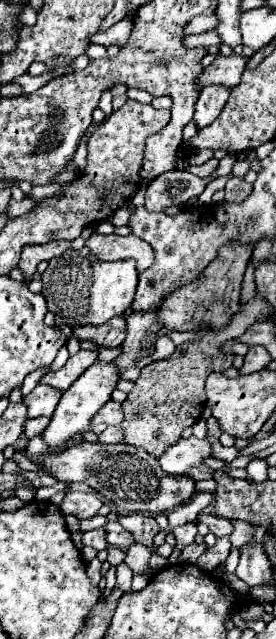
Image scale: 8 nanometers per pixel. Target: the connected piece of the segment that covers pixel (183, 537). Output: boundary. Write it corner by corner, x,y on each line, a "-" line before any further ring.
184,524
184,526
178,526
178,528
174,528
174,536
176,536
176,546
174,546
174,550
171,556
168,558
169,564
177,564
178,556
180,556
180,552
188,546
188,544
192,544
194,542
194,538
196,538
196,524

